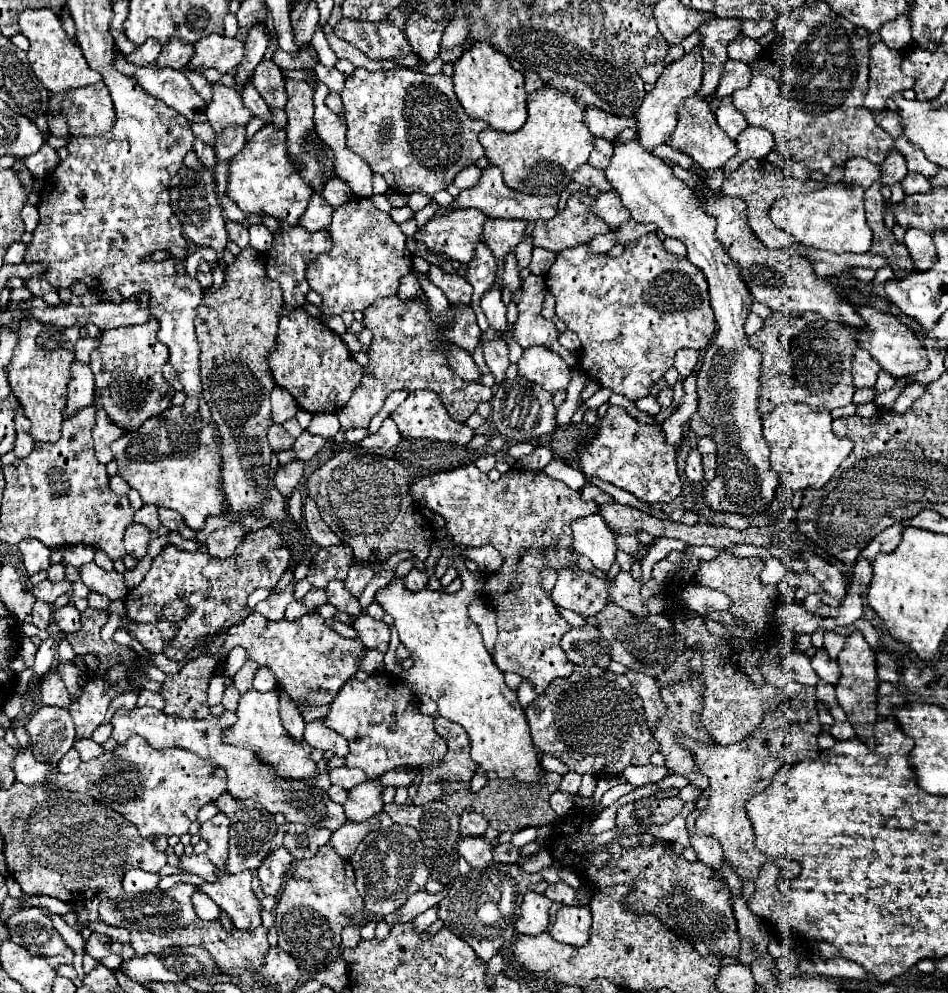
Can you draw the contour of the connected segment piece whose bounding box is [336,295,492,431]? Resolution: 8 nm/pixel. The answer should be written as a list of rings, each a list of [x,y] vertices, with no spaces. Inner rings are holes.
[[[424,295],[412,301],[402,301],[400,297],[386,297],[370,305],[364,311],[362,325],[372,331],[372,343],[368,349],[368,365],[362,371],[362,383],[354,389],[350,401],[336,413],[342,429],[368,427],[370,419],[384,407],[384,399],[396,389],[432,389],[440,395],[448,415],[456,423],[466,423],[466,419],[476,411],[480,401],[490,401],[492,389],[480,383],[462,381],[448,365],[446,353],[442,351],[442,341],[458,345],[460,349],[474,351],[480,343],[480,327],[470,305],[450,305],[454,313],[448,327],[438,327],[428,315],[430,303]]]

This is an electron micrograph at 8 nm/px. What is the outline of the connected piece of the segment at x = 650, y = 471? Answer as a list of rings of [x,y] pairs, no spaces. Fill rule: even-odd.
[[[608,407],[596,427],[598,437],[578,461],[586,477],[600,477],[646,503],[670,503],[680,495],[676,449],[664,443],[660,425],[640,425],[622,407]]]

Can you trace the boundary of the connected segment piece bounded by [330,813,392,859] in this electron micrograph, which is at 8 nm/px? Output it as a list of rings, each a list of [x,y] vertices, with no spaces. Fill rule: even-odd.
[[[384,813],[372,817],[370,821],[364,821],[364,823],[346,821],[338,831],[332,833],[330,843],[332,843],[334,849],[340,853],[340,857],[350,859],[350,857],[354,855],[354,849],[358,847],[358,843],[360,843],[370,831],[386,829],[386,827],[390,827],[390,825],[392,825],[392,821],[390,821],[390,817],[384,815]]]

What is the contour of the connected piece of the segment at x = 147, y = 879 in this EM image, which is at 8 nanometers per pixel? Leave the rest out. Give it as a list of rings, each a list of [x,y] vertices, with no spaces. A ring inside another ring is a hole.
[[[132,869],[124,877],[124,891],[126,893],[152,891],[152,889],[156,889],[158,881],[160,881],[160,875],[156,875],[156,873],[146,873],[142,869]]]

